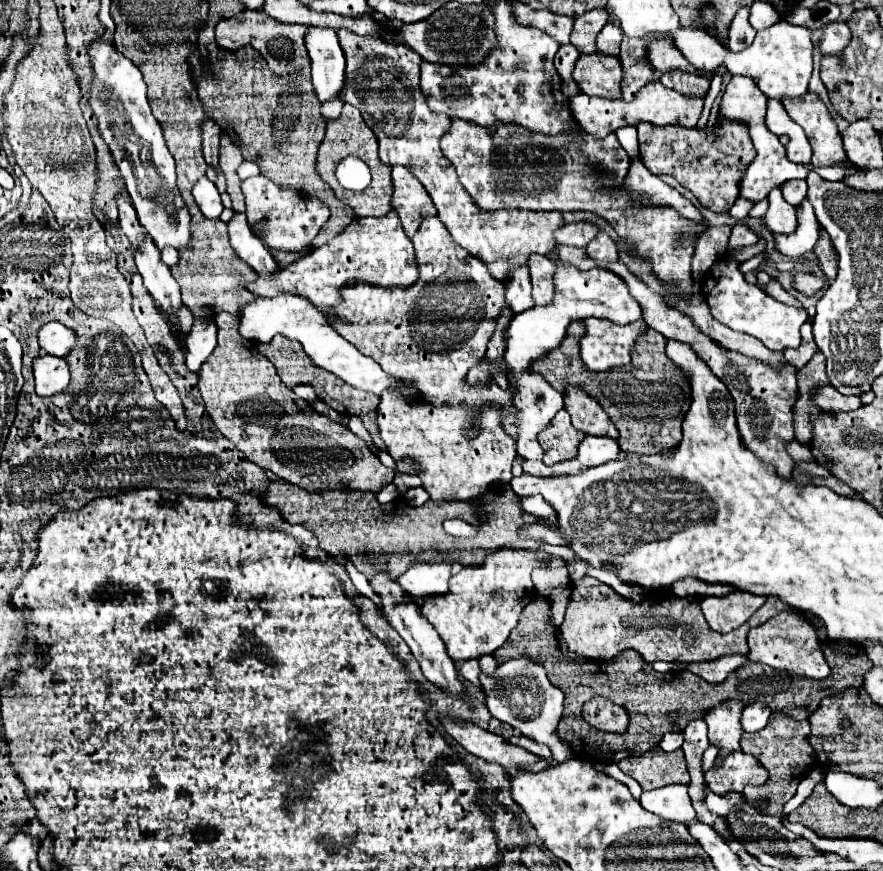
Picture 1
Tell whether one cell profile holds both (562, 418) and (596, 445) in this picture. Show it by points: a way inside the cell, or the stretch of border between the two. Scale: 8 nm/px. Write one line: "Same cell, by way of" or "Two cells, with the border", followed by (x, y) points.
Two cells, with the border (542, 460), (546, 467), (572, 460), (577, 456), (579, 446), (586, 438), (586, 435)

